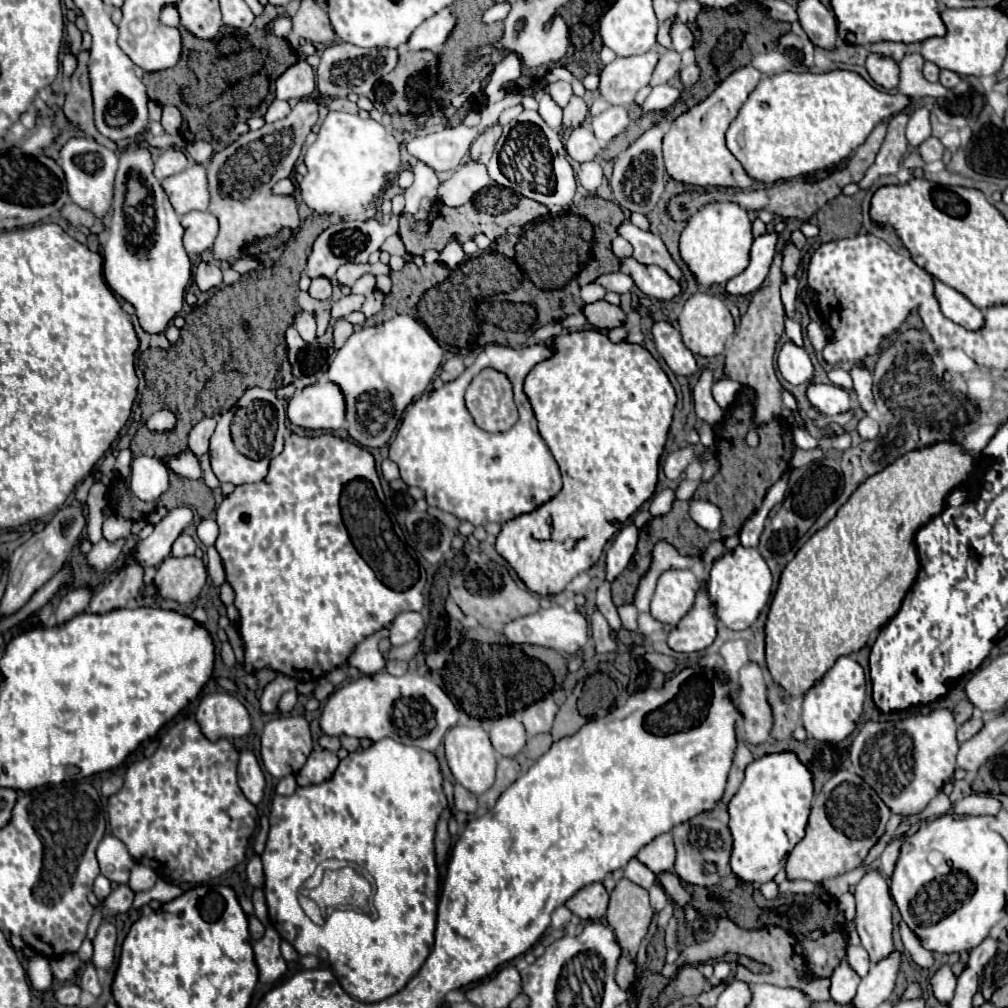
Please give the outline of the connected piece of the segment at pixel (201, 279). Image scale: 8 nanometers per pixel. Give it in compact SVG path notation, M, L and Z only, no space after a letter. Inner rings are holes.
M201 262L195 270L195 284L199 286L199 290L209 290L213 286L219 286L223 282L221 278L221 270L219 268L207 268L207 262ZM217 274L217 278L215 278Z

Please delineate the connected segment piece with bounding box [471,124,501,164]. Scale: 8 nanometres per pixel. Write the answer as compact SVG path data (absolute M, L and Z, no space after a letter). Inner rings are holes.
M495 124L491 128L487 128L485 132L481 132L475 142L471 144L471 156L483 164L487 164L487 160L491 158L491 152L495 148L495 140L499 138L499 132L501 132L501 126Z

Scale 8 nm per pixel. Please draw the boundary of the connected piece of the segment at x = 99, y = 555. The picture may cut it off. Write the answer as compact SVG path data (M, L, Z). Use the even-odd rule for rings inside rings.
M101 540L101 542L97 542L97 544L91 548L91 552L87 554L87 562L89 562L93 568L97 568L97 570L107 572L109 568L115 566L115 562L117 562L117 558L119 558L119 554L121 554L121 550L123 550L123 544L125 544L125 540L117 540L117 542L113 542L113 544L109 544L107 540Z

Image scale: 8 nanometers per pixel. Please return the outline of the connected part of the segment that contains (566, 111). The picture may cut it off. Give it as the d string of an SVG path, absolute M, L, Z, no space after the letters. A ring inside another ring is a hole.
M573 96L573 98L569 100L569 104L563 108L563 126L565 126L567 130L577 128L579 124L583 124L587 112L589 112L589 110L587 110L587 104L583 102L583 98Z

